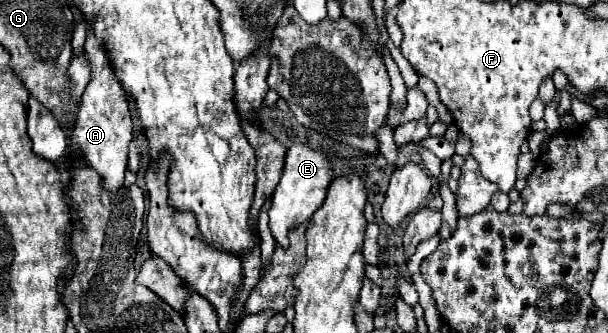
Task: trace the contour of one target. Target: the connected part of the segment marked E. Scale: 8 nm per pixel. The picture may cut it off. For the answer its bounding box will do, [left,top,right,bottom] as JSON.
[269,144,335,248]

